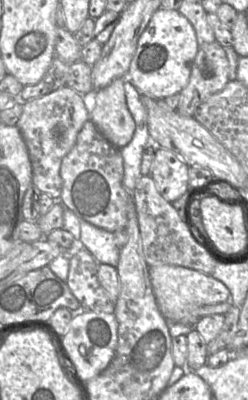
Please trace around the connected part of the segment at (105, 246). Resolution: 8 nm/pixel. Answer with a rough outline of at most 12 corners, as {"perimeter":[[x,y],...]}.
{"perimeter":[[80,220],[77,243],[99,264],[116,268],[113,233]]}

